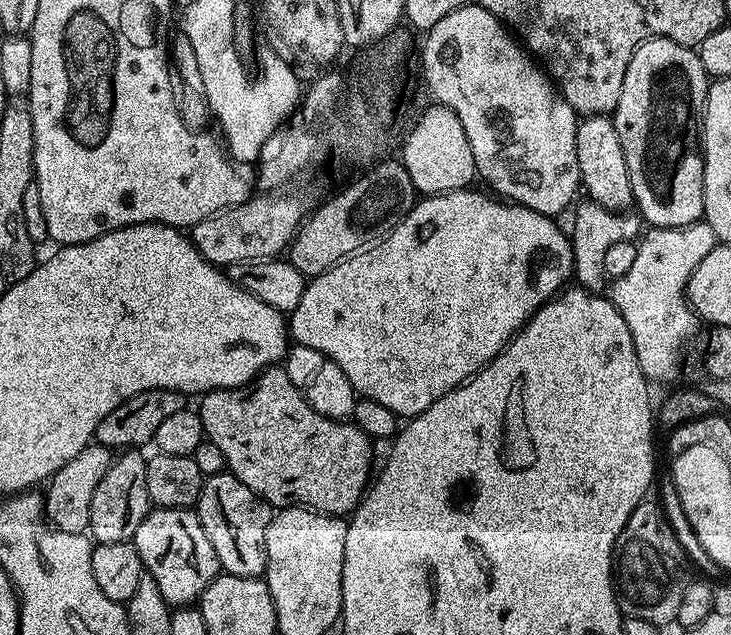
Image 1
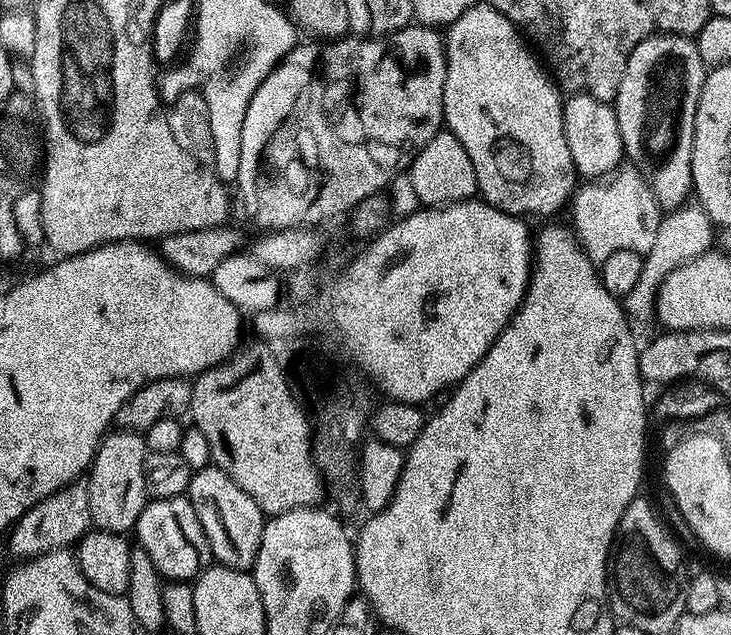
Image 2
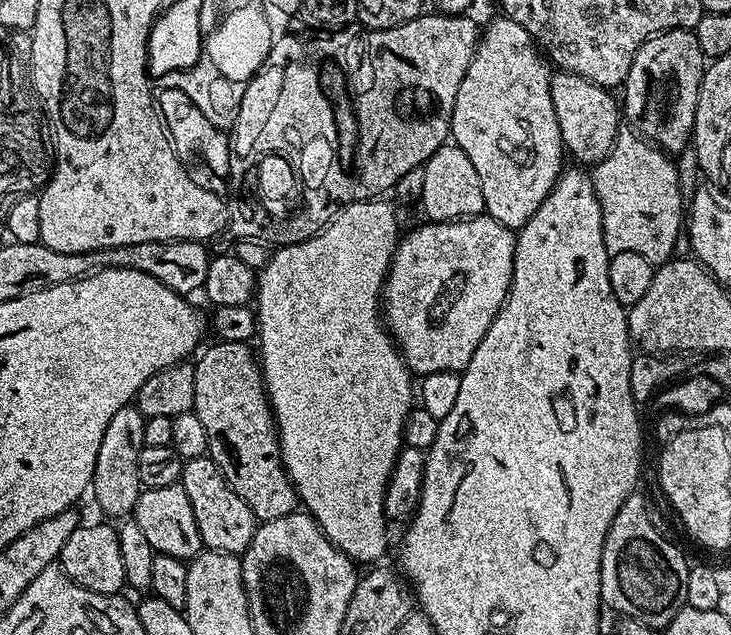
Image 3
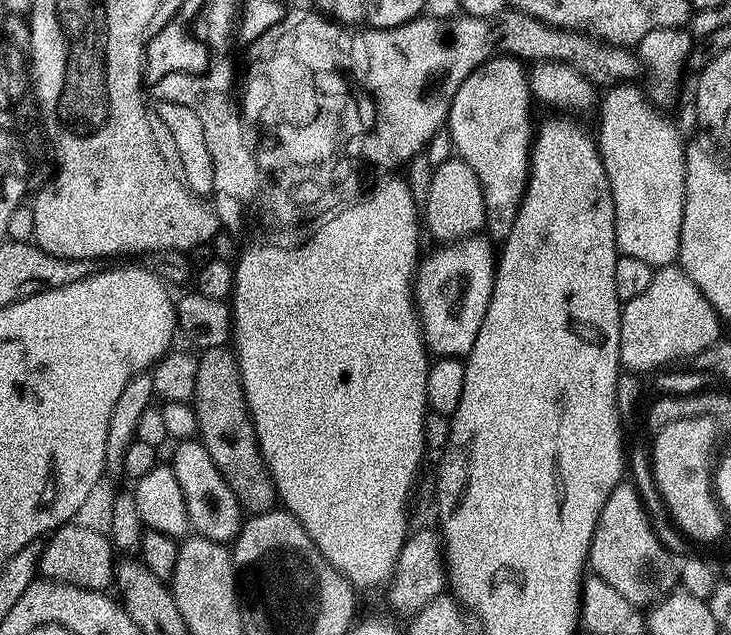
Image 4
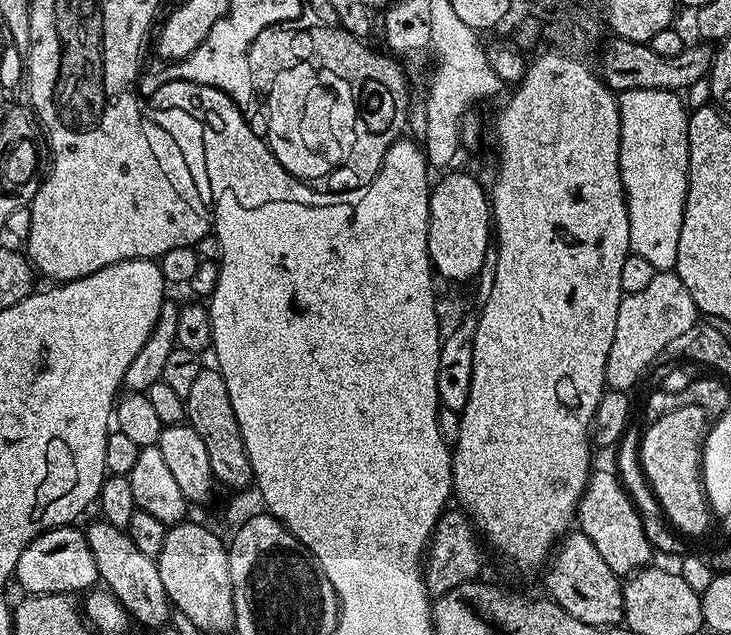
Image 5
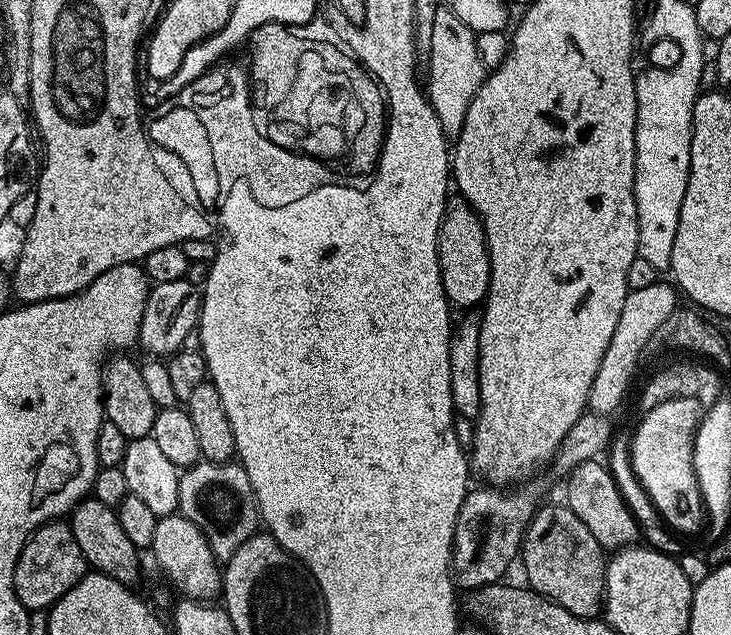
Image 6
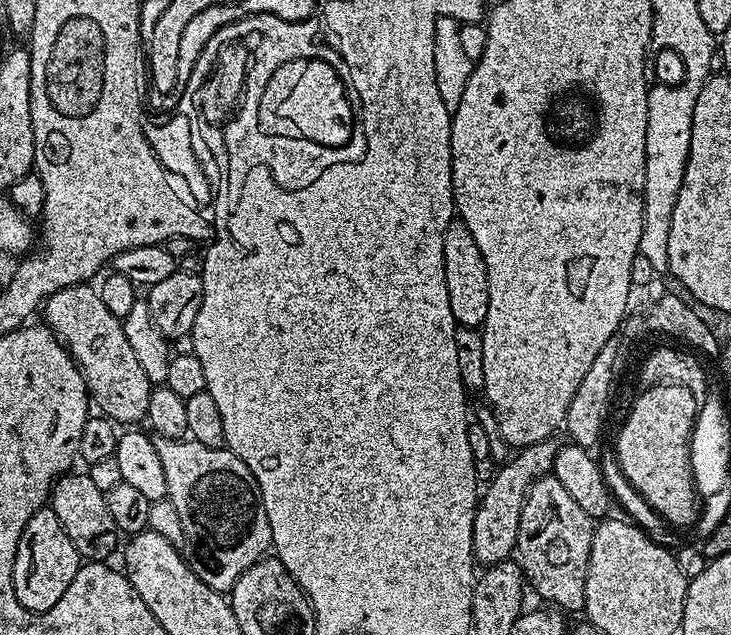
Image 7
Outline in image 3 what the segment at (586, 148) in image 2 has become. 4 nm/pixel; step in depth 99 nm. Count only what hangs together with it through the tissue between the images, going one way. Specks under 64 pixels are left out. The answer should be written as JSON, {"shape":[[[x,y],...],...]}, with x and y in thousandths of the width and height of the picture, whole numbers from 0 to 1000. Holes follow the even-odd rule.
{"shape":[[[759,112],[754,123],[754,161],[763,184],[773,238],[799,261],[814,261],[832,246],[848,206],[851,183],[836,143],[778,113]]]}

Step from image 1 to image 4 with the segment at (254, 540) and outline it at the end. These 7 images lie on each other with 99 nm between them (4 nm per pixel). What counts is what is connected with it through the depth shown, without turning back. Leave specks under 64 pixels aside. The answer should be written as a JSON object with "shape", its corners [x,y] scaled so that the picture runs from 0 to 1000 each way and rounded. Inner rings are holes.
{"shape":[[[272,691],[248,693],[237,706],[241,707],[235,712],[233,734],[238,740],[238,753],[244,753],[244,765],[249,765],[249,784],[254,784],[261,836],[300,857],[316,858],[337,817],[320,772],[315,772],[306,748],[298,734],[293,734],[293,721],[287,721],[282,702]]]}

